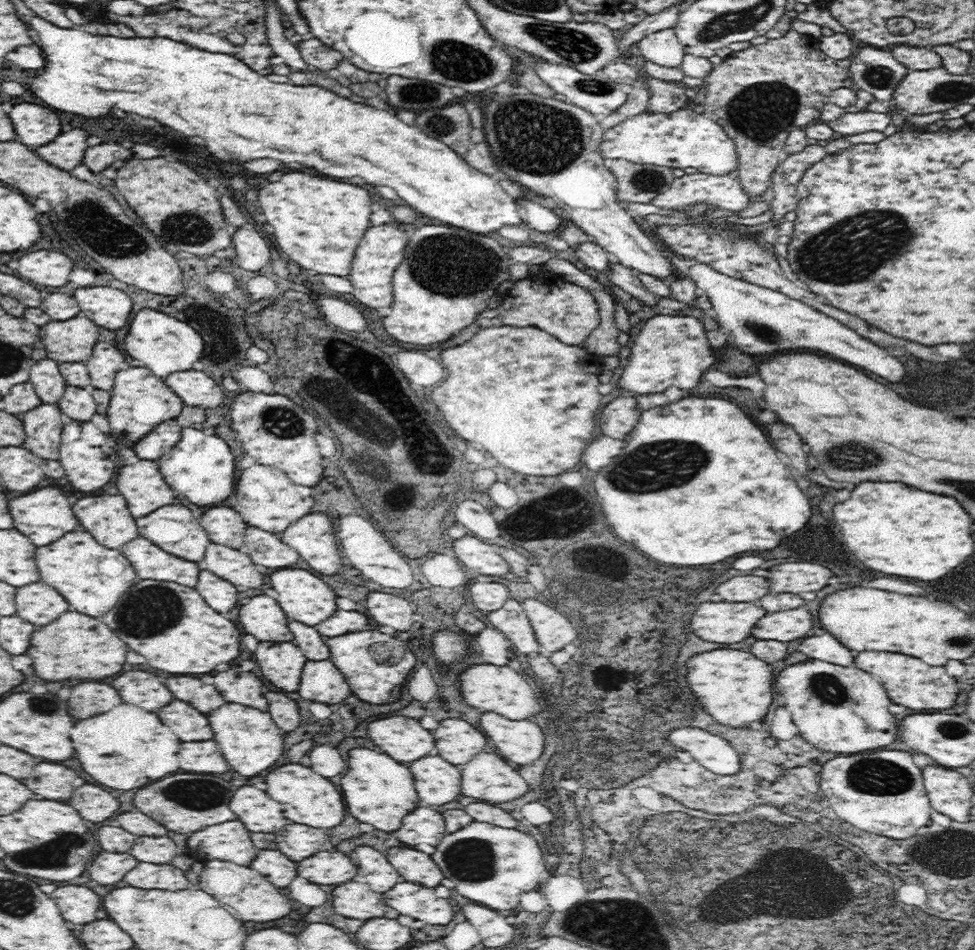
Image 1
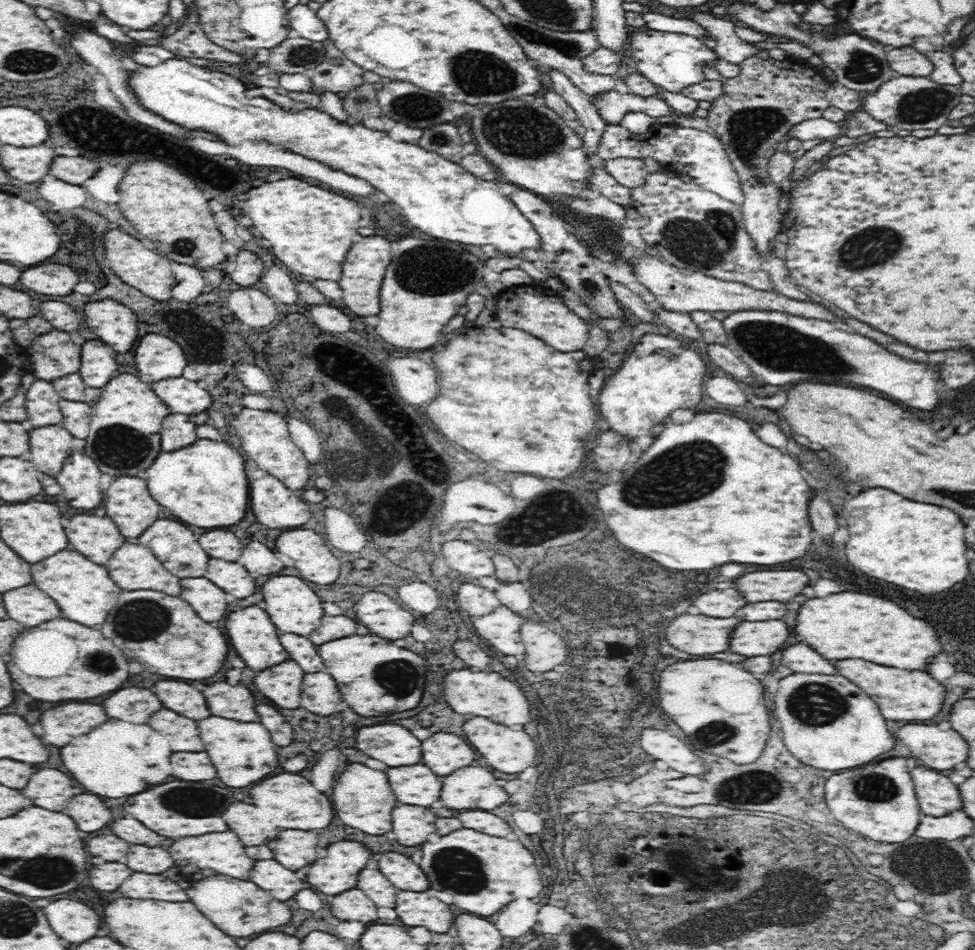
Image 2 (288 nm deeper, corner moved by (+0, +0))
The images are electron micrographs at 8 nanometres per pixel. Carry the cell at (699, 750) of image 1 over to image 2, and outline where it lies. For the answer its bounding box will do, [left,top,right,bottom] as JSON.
[642,728,708,774]

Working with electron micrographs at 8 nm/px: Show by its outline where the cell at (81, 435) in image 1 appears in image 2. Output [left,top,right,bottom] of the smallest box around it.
[58,454,104,510]

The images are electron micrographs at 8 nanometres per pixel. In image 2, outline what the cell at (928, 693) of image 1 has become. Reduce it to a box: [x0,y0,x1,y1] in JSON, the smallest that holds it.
[836,660,948,722]

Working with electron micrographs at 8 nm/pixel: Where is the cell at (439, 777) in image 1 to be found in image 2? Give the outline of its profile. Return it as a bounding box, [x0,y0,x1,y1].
[386,764,442,806]

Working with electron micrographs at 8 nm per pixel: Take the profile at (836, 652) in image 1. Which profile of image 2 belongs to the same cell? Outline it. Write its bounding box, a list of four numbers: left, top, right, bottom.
[782,644,836,674]

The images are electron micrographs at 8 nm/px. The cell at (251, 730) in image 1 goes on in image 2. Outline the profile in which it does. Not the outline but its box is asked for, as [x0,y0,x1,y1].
[198,716,278,788]

